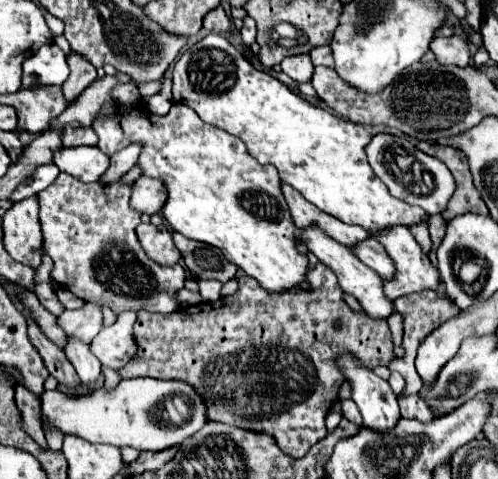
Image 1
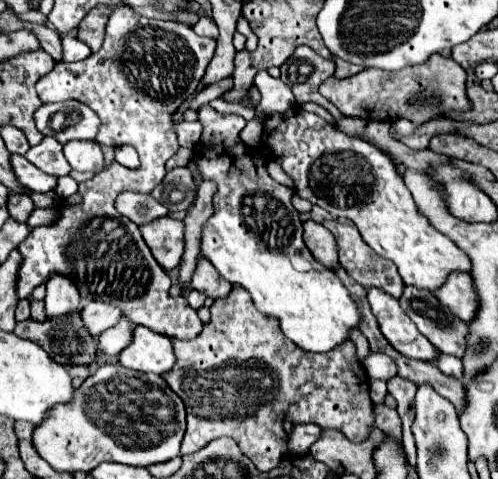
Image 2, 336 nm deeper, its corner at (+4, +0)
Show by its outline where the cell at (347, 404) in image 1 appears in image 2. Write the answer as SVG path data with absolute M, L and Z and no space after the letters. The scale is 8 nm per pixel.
M294 425L294 429L290 433L286 433L288 437L288 451L294 455L306 455L310 445L320 437L320 427L318 425Z

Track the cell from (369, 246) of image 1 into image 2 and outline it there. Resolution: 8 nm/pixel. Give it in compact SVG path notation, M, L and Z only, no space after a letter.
M406 287L404 295L400 297L400 305L406 315L416 323L418 331L440 351L446 355L454 355L458 359L464 357L464 337L468 337L468 323L460 321L448 307L440 305L440 301L430 291L420 291L416 287Z

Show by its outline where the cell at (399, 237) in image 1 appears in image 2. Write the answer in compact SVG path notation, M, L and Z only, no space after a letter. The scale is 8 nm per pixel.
M452 273L448 281L434 291L442 305L448 305L462 321L472 321L476 315L476 289L470 273Z

